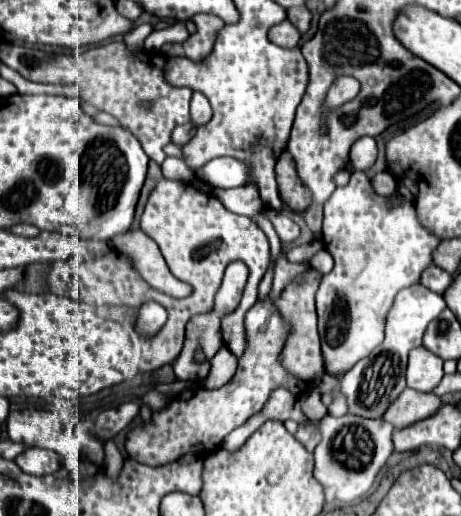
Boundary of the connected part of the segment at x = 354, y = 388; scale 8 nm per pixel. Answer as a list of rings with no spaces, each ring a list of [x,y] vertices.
[[[411,285],[401,289],[393,301],[393,307],[387,313],[385,325],[385,339],[381,347],[377,347],[377,363],[371,361],[369,369],[351,369],[347,373],[347,385],[341,385],[341,391],[347,395],[349,413],[361,417],[379,419],[387,411],[393,399],[405,389],[405,367],[407,367],[407,353],[413,347],[421,345],[425,327],[445,309],[445,299],[421,285]]]

